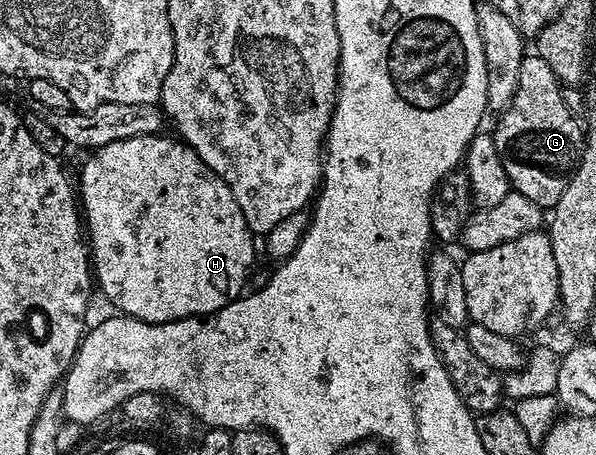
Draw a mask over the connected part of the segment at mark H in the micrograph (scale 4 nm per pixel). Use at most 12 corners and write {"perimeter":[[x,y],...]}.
{"perimeter":[[182,139],[83,164],[97,288],[150,324],[244,295],[253,234]]}

